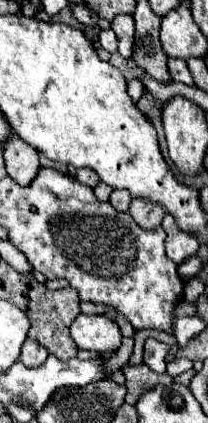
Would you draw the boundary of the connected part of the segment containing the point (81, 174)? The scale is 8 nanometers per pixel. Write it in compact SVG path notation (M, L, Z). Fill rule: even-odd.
M78 169L76 171L76 179L82 183L82 185L88 185L88 187L96 187L98 185L98 175L94 173L94 171L90 171L90 169Z

